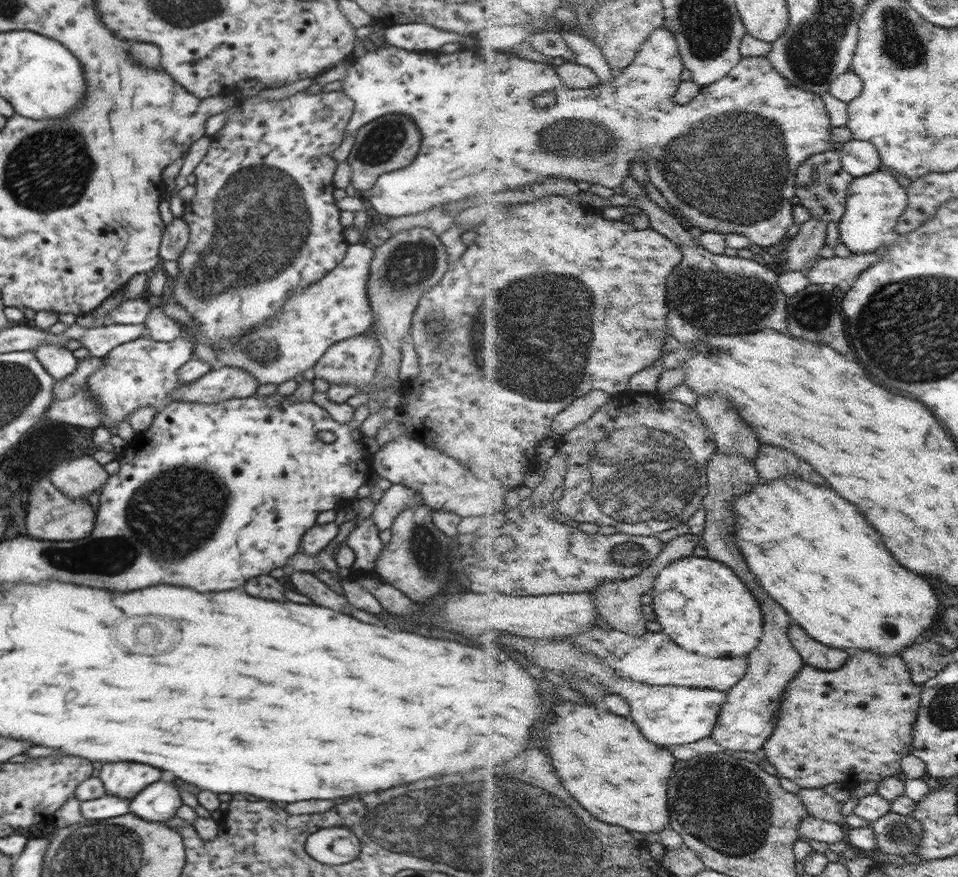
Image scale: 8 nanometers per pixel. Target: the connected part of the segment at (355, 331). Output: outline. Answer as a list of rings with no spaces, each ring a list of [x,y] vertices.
[[[359,242],[348,244],[345,257],[330,272],[327,272],[318,282],[290,294],[288,301],[282,307],[282,311],[274,319],[270,319],[270,321],[264,322],[264,325],[260,325],[260,327],[252,329],[250,333],[242,335],[232,345],[218,345],[218,343],[212,343],[212,341],[206,339],[200,331],[200,322],[194,321],[192,315],[188,315],[186,309],[177,303],[162,305],[162,314],[166,318],[181,322],[182,325],[190,328],[194,334],[194,341],[211,346],[222,366],[240,368],[240,370],[252,374],[252,378],[256,378],[259,384],[282,384],[313,368],[316,362],[320,361],[320,357],[336,342],[369,332],[373,315],[370,301],[368,301],[367,280],[373,254],[372,248]]]

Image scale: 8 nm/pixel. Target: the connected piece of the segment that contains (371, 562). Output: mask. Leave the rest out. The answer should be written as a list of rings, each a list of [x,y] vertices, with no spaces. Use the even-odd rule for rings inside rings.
[[[370,515],[360,521],[359,525],[356,525],[347,536],[347,544],[357,556],[351,566],[351,571],[370,571],[375,568],[375,560],[384,547],[378,533],[379,531]]]

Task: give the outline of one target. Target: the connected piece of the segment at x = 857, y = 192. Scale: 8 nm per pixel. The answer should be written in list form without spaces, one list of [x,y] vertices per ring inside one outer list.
[[[895,172],[872,173],[855,177],[849,190],[847,213],[841,220],[842,240],[853,253],[875,253],[885,248],[886,234],[897,230],[899,220],[911,204],[909,190],[904,188]]]

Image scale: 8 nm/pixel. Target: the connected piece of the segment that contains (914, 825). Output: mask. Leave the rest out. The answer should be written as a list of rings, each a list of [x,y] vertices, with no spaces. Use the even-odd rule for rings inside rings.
[[[891,811],[872,825],[879,840],[879,849],[884,853],[902,857],[914,855],[924,843],[926,834],[924,823],[912,815]]]

